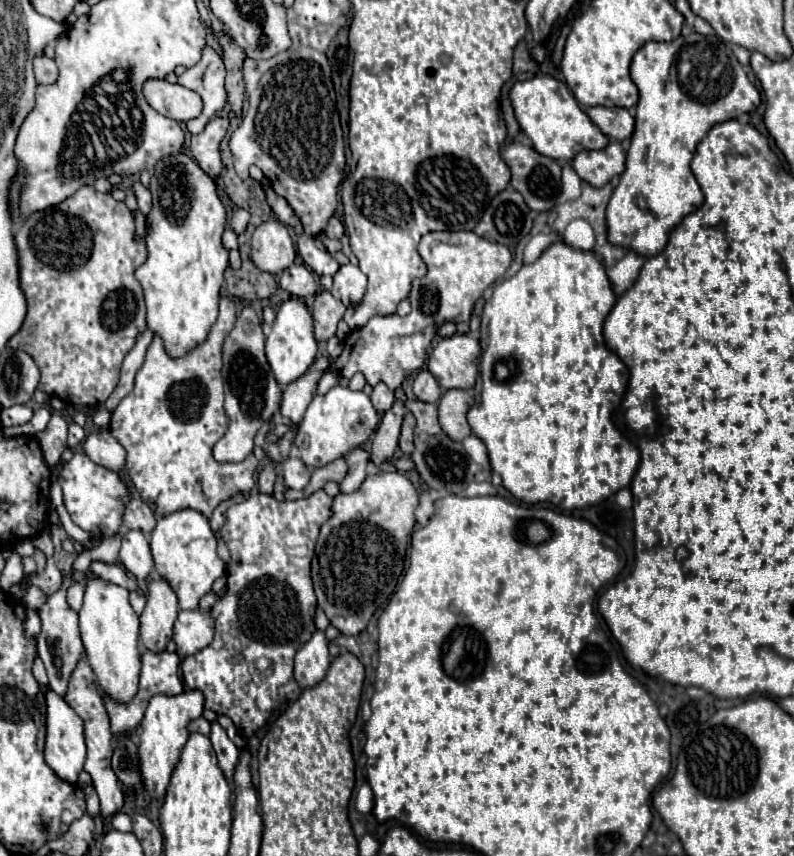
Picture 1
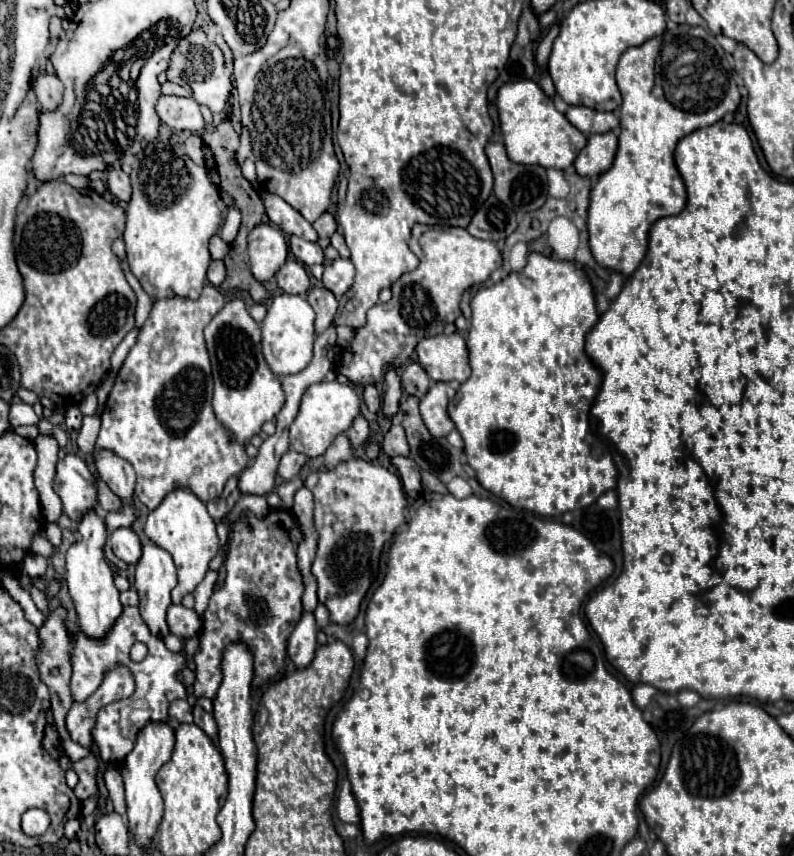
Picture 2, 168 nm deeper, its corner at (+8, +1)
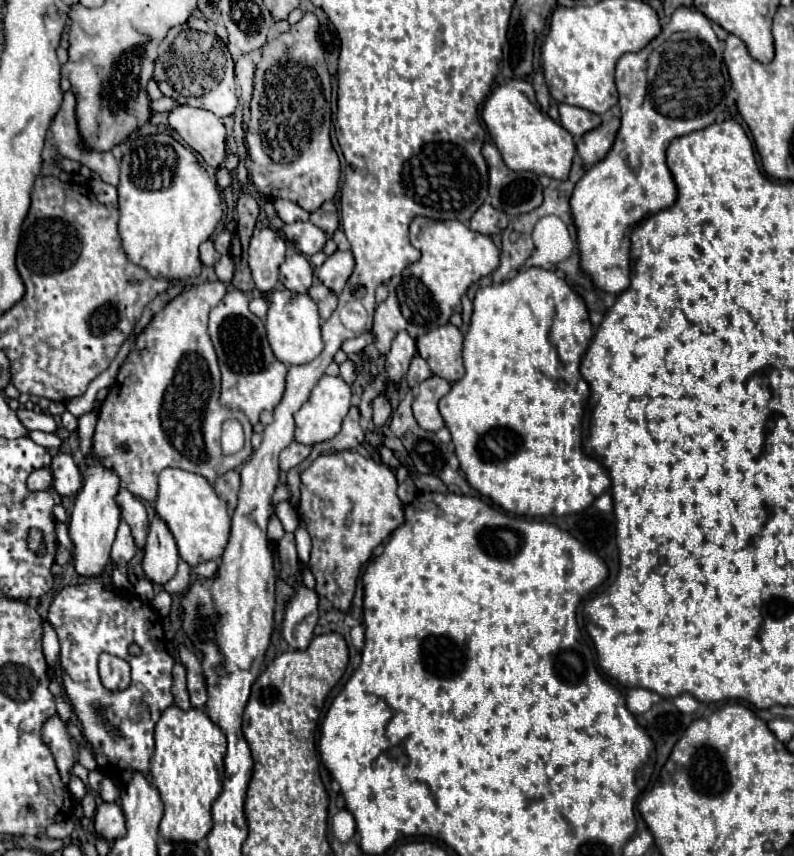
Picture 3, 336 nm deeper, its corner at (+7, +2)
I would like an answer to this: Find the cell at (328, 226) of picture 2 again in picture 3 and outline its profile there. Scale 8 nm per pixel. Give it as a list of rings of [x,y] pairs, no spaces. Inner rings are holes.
[[[331,201],[323,203],[323,207],[319,207],[315,213],[311,213],[311,223],[317,225],[319,229],[323,229],[331,237],[339,227],[339,215],[337,215],[335,205]]]

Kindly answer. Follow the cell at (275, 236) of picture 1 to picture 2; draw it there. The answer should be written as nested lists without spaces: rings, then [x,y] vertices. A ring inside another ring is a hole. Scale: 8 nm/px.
[[[260,224],[248,236],[248,256],[250,272],[258,282],[270,280],[278,268],[284,264],[288,246],[278,228],[270,224]]]

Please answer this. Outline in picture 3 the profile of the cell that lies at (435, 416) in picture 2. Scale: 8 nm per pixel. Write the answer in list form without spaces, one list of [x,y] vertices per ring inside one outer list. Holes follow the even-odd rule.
[[[435,375],[419,385],[419,395],[413,401],[413,413],[415,413],[417,423],[425,431],[439,431],[441,427],[445,427],[443,417],[437,409],[437,403],[443,395],[447,395],[449,389],[451,385],[445,379],[435,377]]]

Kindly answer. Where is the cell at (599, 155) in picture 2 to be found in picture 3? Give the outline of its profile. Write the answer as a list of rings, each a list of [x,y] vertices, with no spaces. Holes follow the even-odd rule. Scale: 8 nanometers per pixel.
[[[613,117],[611,121],[601,123],[597,129],[589,131],[587,135],[583,135],[577,139],[577,149],[581,147],[581,159],[587,167],[599,163],[599,159],[603,159],[607,155],[607,151],[613,147],[615,135],[619,131],[619,117]]]

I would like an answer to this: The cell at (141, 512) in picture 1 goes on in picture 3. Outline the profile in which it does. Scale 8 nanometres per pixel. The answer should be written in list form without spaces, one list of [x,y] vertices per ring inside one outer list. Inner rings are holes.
[[[85,413],[79,417],[79,453],[87,455],[93,447],[93,435],[97,425],[97,413]]]

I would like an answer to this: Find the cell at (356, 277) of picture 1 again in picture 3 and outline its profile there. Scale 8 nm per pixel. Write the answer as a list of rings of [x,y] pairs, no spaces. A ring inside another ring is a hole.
[[[335,251],[317,271],[317,277],[321,279],[321,283],[325,287],[331,287],[331,291],[335,291],[335,295],[341,293],[341,289],[345,287],[349,275],[353,273],[355,261],[351,251]]]

